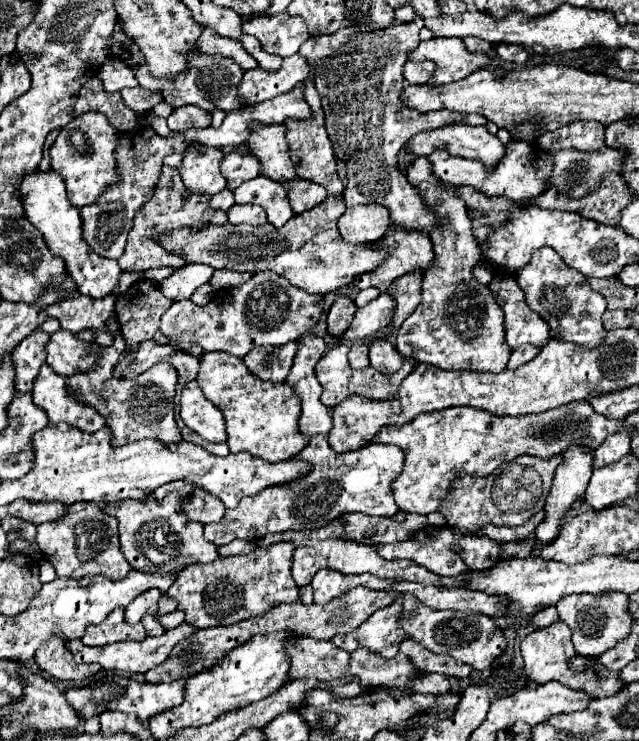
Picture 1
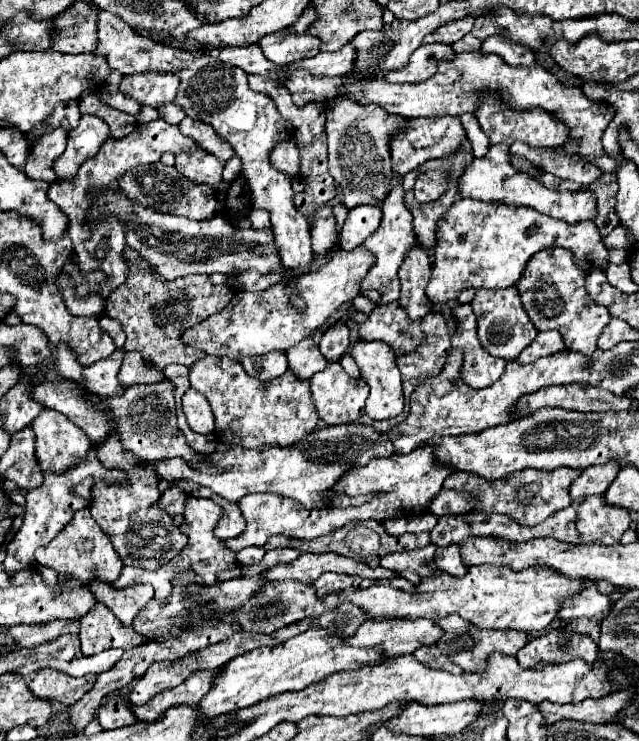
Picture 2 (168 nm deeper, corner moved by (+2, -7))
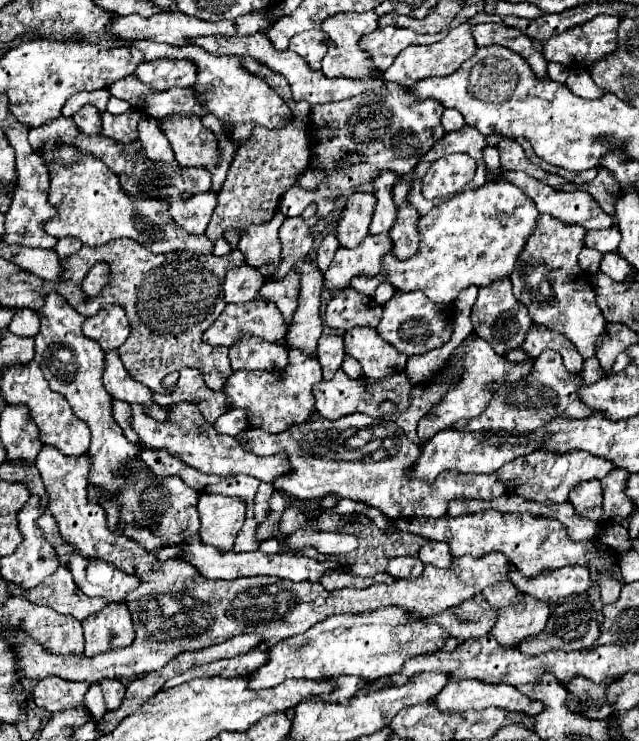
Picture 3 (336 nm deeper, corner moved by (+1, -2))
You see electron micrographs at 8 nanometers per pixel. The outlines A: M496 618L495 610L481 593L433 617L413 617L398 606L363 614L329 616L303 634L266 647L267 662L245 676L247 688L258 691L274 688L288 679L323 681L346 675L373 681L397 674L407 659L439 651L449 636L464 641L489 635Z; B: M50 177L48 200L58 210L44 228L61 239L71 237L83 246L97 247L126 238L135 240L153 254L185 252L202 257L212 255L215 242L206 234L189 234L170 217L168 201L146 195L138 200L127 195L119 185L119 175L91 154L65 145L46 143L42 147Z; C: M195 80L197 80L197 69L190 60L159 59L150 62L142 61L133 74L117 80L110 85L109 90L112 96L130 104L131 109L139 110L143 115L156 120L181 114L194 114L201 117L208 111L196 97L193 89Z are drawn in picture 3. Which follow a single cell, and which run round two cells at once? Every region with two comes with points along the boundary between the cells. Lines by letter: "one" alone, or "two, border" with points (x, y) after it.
A: two, border (421, 618), (423, 622), (436, 622), (449, 635)
B: one
C: two, border (132, 75), (135, 75), (152, 89), (165, 90), (172, 87), (192, 87)

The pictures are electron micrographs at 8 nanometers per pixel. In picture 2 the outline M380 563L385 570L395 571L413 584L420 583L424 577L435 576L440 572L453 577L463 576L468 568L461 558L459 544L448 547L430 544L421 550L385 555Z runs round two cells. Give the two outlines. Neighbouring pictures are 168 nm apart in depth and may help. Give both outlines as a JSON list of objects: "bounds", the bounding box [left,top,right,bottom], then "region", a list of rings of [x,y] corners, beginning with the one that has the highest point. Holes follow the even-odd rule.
[{"bounds":[380,544,440,584],"region":[[[430,544],[421,550],[385,555],[380,561],[380,566],[384,567],[385,570],[395,571],[407,581],[417,584],[424,577],[440,574],[439,571],[436,571],[436,568],[427,566],[427,562],[434,557],[436,549],[436,545]]]},{"bounds":[427,544,467,577],"region":[[[459,544],[449,545],[448,547],[438,547],[427,566],[436,568],[436,571],[444,572],[453,577],[463,576],[467,571],[467,566],[463,563]]]}]

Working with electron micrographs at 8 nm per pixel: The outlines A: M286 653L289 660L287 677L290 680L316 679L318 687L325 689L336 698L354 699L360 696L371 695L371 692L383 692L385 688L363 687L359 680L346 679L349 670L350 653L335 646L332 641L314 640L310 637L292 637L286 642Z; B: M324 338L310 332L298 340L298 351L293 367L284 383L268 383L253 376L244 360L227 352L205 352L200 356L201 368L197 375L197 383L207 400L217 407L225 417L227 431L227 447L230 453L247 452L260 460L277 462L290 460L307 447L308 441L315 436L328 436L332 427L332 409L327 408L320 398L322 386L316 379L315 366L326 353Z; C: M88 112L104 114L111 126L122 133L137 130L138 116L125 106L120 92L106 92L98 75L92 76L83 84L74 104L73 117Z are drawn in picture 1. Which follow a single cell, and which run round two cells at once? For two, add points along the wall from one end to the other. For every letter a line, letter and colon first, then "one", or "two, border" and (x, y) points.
A: one
B: two, border (284, 383), (291, 388), (298, 398), (298, 429), (307, 441)
C: one

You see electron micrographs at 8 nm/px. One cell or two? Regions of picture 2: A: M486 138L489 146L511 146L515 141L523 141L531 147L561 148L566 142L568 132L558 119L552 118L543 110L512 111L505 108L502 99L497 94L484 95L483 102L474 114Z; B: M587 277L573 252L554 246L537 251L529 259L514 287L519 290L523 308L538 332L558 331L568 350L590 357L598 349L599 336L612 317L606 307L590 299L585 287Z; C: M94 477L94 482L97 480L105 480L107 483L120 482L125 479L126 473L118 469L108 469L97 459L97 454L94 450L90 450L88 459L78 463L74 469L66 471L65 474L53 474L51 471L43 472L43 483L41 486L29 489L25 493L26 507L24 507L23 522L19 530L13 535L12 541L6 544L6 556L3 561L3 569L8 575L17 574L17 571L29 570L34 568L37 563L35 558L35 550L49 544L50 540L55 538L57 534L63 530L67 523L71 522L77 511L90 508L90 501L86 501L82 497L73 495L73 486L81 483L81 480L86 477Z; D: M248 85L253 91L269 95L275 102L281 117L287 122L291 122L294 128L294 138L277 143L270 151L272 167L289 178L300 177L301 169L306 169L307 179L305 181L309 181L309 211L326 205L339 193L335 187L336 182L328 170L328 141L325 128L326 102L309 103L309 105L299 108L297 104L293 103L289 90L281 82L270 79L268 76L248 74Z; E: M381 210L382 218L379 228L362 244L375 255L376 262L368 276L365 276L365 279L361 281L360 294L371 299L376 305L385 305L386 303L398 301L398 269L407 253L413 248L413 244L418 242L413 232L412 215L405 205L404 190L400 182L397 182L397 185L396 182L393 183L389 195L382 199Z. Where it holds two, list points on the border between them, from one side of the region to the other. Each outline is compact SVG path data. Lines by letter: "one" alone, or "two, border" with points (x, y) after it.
A: one
B: one
C: one
D: two, border (294, 138), (299, 151), (299, 166), (301, 168)
E: one

